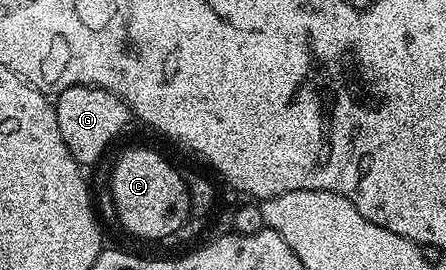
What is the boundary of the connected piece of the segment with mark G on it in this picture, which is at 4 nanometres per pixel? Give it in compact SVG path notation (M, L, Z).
M69 88L58 93L56 103L54 104L54 113L56 122L60 126L60 138L64 138L64 146L72 154L72 158L77 164L89 166L94 164L106 152L106 147L121 134L126 128L126 123L132 120L132 113L116 94L107 92L105 88Z

